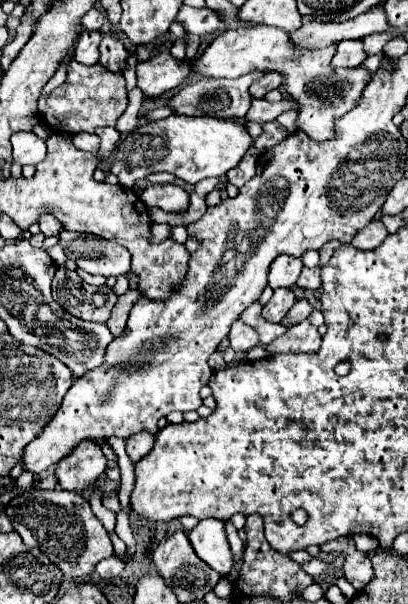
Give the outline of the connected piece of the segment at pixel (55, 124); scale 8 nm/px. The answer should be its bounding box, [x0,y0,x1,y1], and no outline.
[38,60,128,134]

